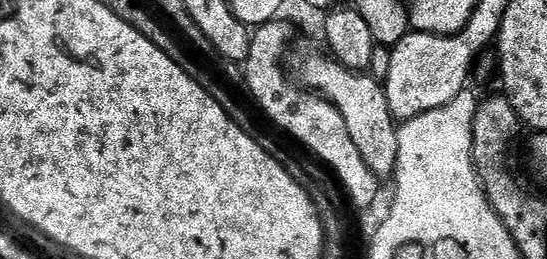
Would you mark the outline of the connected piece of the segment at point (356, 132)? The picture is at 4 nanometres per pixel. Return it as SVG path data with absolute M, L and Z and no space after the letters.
M303 45L296 53L294 50L290 54L289 69L293 74L294 80L302 88L319 94L320 97L324 97L331 105L337 107L337 111L345 119L345 127L349 127L349 135L353 139L353 143L357 143L357 151L361 151L361 159L365 159L365 163L374 171L376 177L380 179L386 179L386 177L387 179L394 178L395 168L397 167L399 125L392 115L391 108L387 102L384 82L380 78L378 81L377 78L370 77L372 75L370 72L348 69L346 65L342 65L335 60L330 52L324 51L322 48L320 49L314 49L311 45Z

